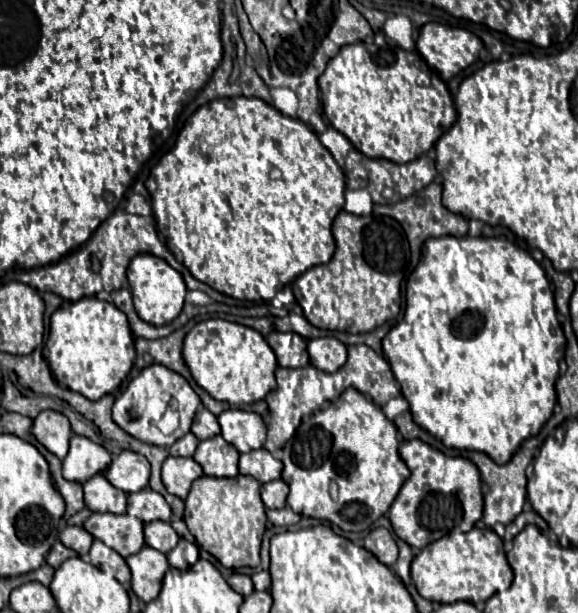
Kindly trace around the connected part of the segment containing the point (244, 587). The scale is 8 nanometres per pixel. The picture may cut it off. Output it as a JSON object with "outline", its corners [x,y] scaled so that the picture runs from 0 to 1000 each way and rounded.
{"outline":[[[400,936],[400,940],[393,943],[393,953],[396,953],[407,966],[413,966],[417,972],[431,972],[431,969],[438,966],[438,949],[434,949],[434,943],[424,940],[424,936]]]}

